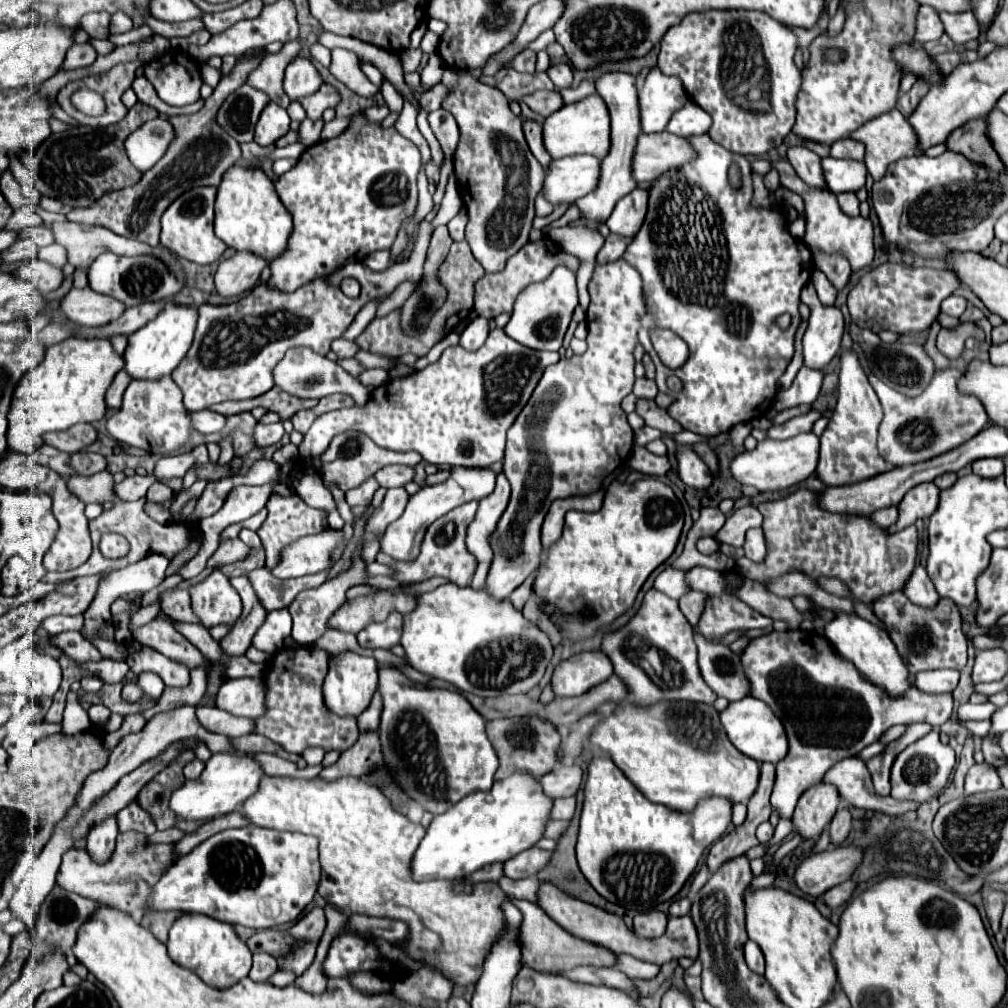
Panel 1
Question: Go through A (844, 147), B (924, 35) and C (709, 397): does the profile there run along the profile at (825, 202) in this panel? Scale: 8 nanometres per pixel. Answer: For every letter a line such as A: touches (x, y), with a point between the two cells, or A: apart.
A: apart
B: apart
C: touches (806, 245)

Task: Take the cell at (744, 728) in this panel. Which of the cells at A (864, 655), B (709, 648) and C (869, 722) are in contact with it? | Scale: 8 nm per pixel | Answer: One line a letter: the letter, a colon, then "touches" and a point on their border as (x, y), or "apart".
A: apart
B: touches (739, 699)
C: touches (780, 721)

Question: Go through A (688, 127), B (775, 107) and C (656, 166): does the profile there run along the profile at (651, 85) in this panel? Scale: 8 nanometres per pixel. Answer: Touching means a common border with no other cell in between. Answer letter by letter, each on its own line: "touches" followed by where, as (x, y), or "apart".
A: touches (674, 112)
B: touches (678, 77)
C: touches (654, 132)

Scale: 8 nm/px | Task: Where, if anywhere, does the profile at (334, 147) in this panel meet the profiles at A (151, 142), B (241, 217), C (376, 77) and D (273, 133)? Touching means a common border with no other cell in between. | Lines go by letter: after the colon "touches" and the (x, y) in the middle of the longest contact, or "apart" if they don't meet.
A: apart
B: touches (291, 218)
C: apart
D: apart

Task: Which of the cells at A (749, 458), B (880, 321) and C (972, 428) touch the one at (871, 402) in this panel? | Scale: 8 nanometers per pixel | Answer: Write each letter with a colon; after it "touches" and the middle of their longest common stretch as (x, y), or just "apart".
A: touches (818, 454)
B: apart
C: touches (880, 423)

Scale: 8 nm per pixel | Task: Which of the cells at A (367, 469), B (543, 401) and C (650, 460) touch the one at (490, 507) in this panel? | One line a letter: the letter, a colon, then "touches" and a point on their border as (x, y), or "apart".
A: apart
B: touches (496, 526)
C: apart

